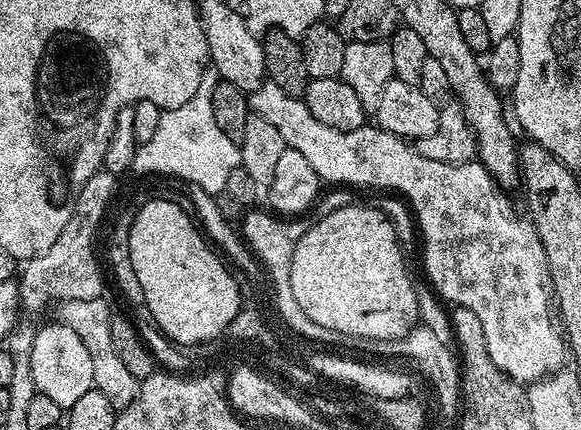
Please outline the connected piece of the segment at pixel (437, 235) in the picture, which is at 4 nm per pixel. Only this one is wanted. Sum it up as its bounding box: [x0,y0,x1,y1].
[249,80,565,384]

